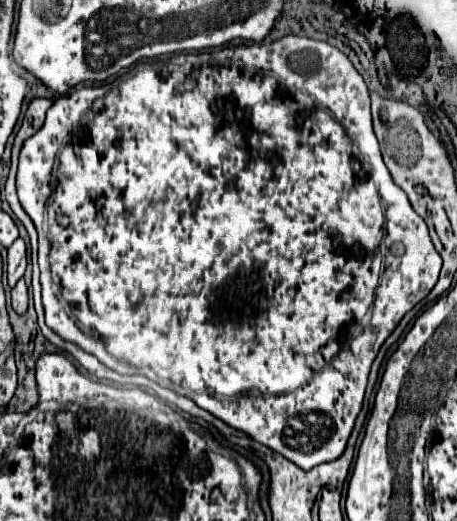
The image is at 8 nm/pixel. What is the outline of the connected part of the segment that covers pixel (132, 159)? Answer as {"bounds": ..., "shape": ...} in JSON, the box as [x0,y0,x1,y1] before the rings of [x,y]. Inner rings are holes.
{"bounds":[17,35,441,469],"shape":[[[285,35],[271,43],[225,47],[201,55],[171,55],[129,79],[99,87],[84,85],[59,97],[47,111],[43,127],[21,147],[17,197],[37,227],[39,255],[47,255],[49,251],[47,259],[39,259],[41,295],[49,329],[95,355],[105,367],[121,375],[145,375],[179,395],[189,395],[191,401],[229,427],[251,435],[253,441],[283,455],[301,469],[311,469],[341,457],[361,411],[367,375],[379,347],[403,315],[429,295],[441,271],[441,257],[431,243],[425,221],[413,211],[407,195],[395,185],[381,159],[371,125],[369,90],[363,77],[339,49],[299,35]],[[327,111],[337,111],[337,121]],[[55,157],[59,159],[59,167],[53,175]],[[371,305],[371,321],[363,327],[363,333],[353,339],[351,327],[361,323]],[[337,351],[339,355],[333,359]]]}

